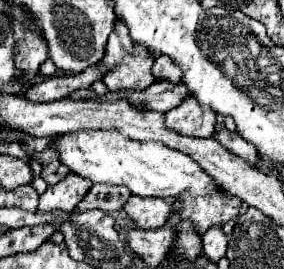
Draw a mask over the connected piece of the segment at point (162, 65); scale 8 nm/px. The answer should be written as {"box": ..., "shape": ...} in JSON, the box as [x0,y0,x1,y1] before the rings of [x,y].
{"box":[152,55,182,83],"shape":[[[162,55],[162,57],[158,57],[156,61],[154,61],[154,69],[152,69],[154,73],[156,73],[156,77],[160,77],[160,79],[166,79],[166,81],[172,81],[172,83],[178,83],[180,79],[182,79],[182,71],[174,65],[174,61],[170,59],[170,57],[166,57],[166,55]]]}

